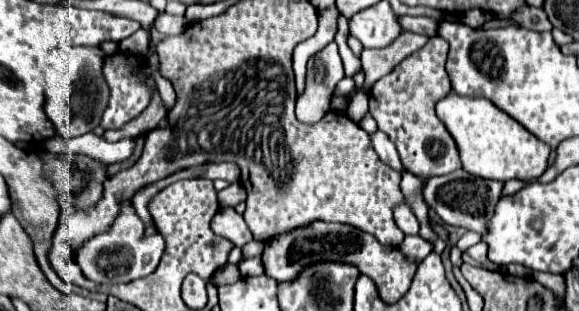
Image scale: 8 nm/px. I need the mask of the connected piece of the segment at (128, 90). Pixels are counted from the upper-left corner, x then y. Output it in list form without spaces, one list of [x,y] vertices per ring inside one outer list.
[[[115,52],[111,56],[105,56],[103,60],[103,78],[109,86],[109,100],[107,106],[103,110],[100,126],[104,129],[120,129],[131,122],[133,118],[137,118],[151,102],[151,90],[145,84],[143,76],[139,76],[139,64],[143,66],[143,62],[139,62],[139,56],[135,54],[125,54],[125,52]]]

